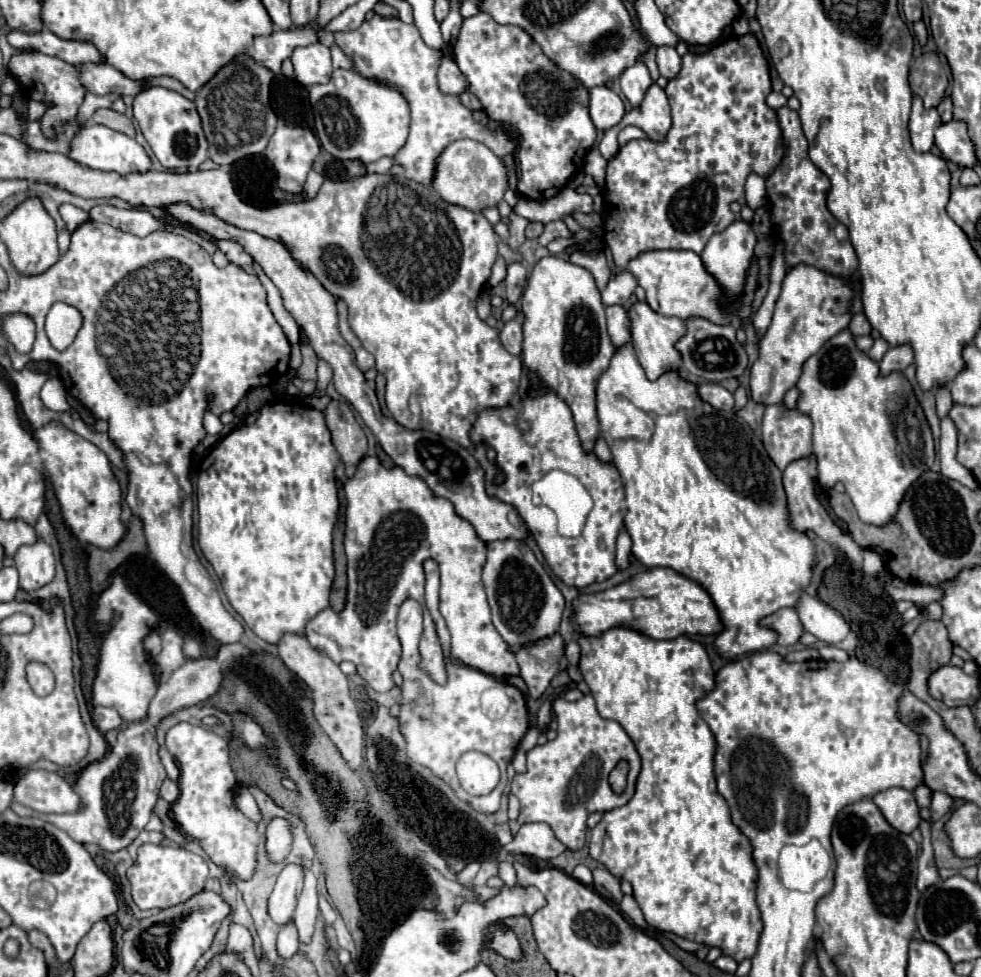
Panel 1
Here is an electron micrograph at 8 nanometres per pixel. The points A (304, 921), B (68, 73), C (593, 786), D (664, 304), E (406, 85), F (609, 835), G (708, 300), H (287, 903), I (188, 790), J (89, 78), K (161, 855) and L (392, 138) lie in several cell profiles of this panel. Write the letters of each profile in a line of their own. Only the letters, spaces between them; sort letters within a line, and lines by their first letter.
A
B
C
D G
E
F
H
I
J
K
L

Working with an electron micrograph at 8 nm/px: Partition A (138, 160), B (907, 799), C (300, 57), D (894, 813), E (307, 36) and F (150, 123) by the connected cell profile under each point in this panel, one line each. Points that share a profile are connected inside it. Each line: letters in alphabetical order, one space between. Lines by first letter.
A
B D
C
E
F

